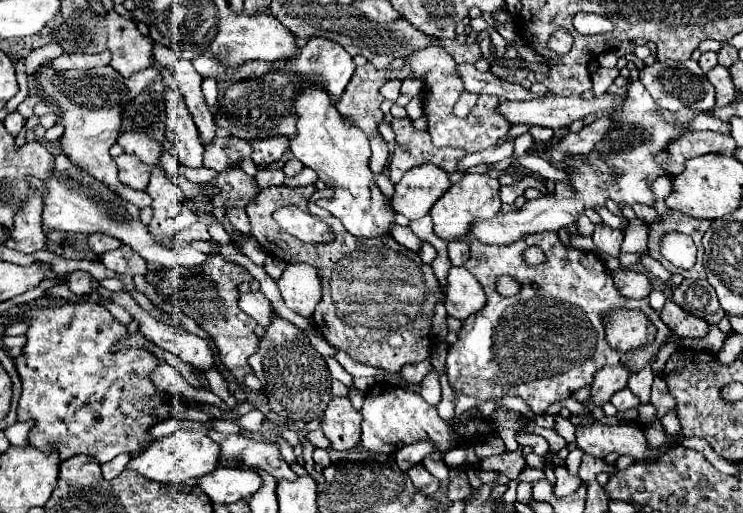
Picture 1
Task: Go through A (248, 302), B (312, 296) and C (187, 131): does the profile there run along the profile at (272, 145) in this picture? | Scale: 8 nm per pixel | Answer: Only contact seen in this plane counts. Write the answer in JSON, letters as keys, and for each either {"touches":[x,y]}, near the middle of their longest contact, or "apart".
{"A":"apart","B":"apart","C":"apart"}

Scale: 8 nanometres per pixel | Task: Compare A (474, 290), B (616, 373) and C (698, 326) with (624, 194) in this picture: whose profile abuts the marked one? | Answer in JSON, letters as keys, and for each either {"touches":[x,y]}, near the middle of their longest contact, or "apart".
{"A":"apart","B":"apart","C":"apart"}

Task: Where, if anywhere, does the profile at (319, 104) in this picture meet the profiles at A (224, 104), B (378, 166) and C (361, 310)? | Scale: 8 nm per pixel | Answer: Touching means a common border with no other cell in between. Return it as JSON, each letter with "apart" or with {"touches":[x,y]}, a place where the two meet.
{"A":{"touches":[298,98]},"B":{"touches":[369,165]},"C":{"touches":[369,237]}}

